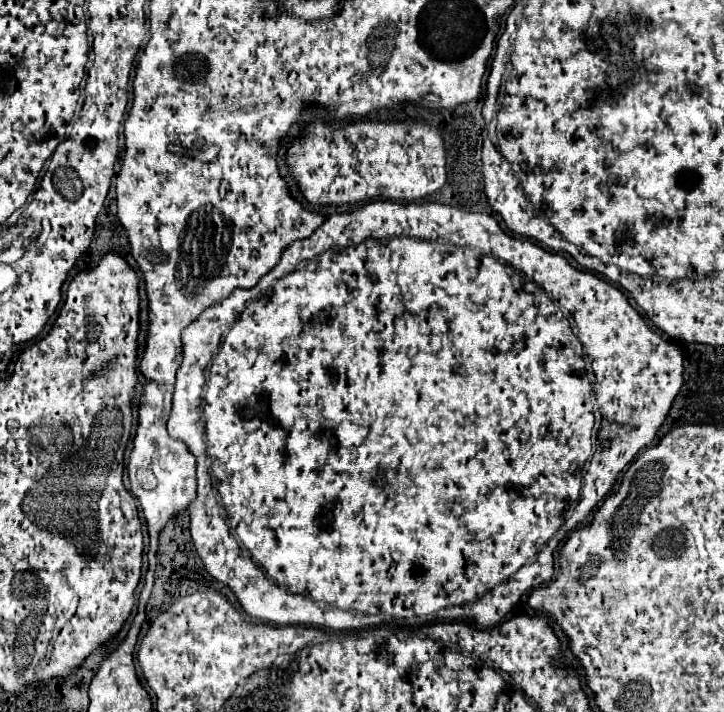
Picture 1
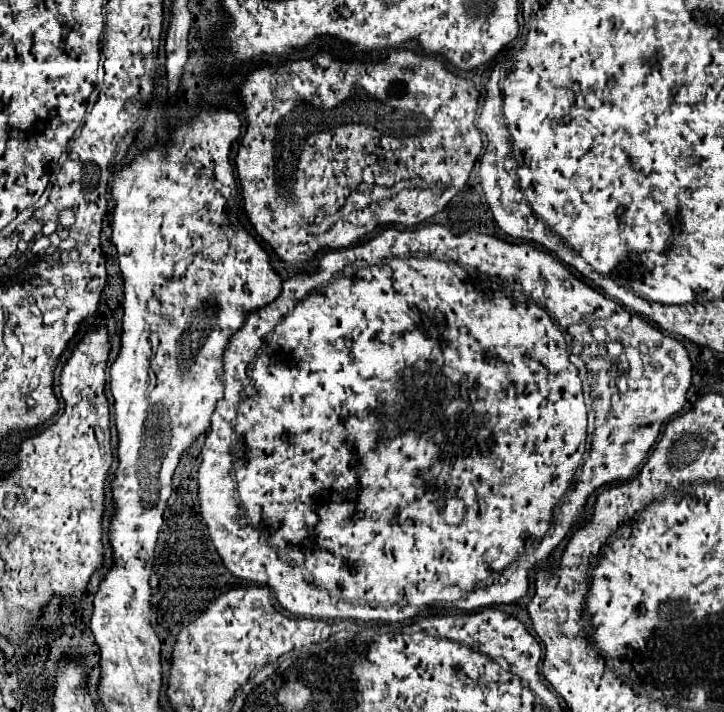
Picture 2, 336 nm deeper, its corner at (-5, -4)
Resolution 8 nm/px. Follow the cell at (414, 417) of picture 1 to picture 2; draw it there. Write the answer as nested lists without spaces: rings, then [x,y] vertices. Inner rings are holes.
[[[424,225],[424,227],[420,227],[420,229],[416,229],[416,231],[400,231],[400,229],[394,229],[394,227],[388,227],[388,229],[384,229],[384,231],[380,231],[380,233],[378,233],[378,235],[374,235],[374,237],[372,237],[372,239],[368,239],[368,241],[366,241],[366,243],[360,243],[360,245],[354,245],[354,247],[348,247],[348,249],[338,249],[338,251],[326,251],[326,253],[324,253],[324,255],[322,255],[322,259],[320,259],[320,261],[318,261],[318,267],[316,267],[316,269],[314,269],[314,271],[304,271],[304,273],[296,273],[296,275],[294,275],[294,277],[290,277],[290,279],[286,279],[286,281],[284,281],[284,283],[282,283],[282,291],[280,291],[280,295],[278,295],[278,297],[276,297],[276,299],[274,299],[274,301],[272,301],[272,303],[270,303],[270,305],[266,305],[266,307],[262,307],[262,309],[256,309],[256,311],[252,311],[252,313],[250,313],[250,315],[246,315],[246,319],[244,319],[244,327],[242,327],[242,329],[240,329],[240,331],[238,331],[238,333],[236,333],[236,335],[234,335],[234,337],[230,337],[230,341],[228,341],[228,345],[226,345],[226,347],[224,347],[224,355],[222,355],[222,377],[220,377],[220,379],[222,379],[222,383],[224,383],[224,397],[222,397],[222,399],[220,399],[220,401],[218,401],[218,403],[216,403],[216,409],[214,409],[214,415],[212,415],[212,429],[210,429],[210,435],[208,435],[208,437],[206,437],[206,443],[204,443],[204,447],[202,447],[202,463],[200,463],[200,471],[198,471],[198,497],[200,497],[200,515],[202,515],[202,519],[204,519],[204,523],[206,523],[206,527],[208,527],[208,535],[210,535],[210,539],[212,539],[212,543],[214,543],[214,547],[216,547],[216,551],[218,551],[218,555],[220,555],[220,559],[222,559],[222,563],[224,563],[224,567],[226,567],[226,569],[228,569],[228,571],[230,571],[230,573],[232,573],[232,575],[234,575],[234,577],[240,577],[240,579],[244,579],[244,581],[254,581],[254,583],[262,583],[262,585],[266,585],[266,587],[270,587],[270,589],[272,589],[272,591],[274,591],[274,595],[276,595],[276,601],[278,601],[278,603],[280,603],[280,605],[282,605],[282,607],[284,607],[284,609],[286,609],[286,611],[288,611],[288,613],[292,613],[292,615],[294,615],[294,617],[312,617],[312,619],[350,619],[350,621],[362,621],[362,623],[368,623],[368,621],[388,621],[388,623],[398,623],[398,621],[406,621],[406,619],[408,619],[408,615],[406,615],[406,613],[414,613],[414,617],[418,617],[418,615],[420,615],[420,617],[422,617],[422,615],[424,615],[424,613],[426,613],[426,611],[434,611],[434,609],[436,609],[436,611],[440,611],[440,609],[442,609],[442,611],[464,611],[464,609],[466,609],[466,611],[480,611],[480,609],[486,609],[486,607],[490,607],[490,605],[502,605],[502,603],[516,603],[516,601],[520,601],[520,599],[522,599],[522,597],[524,597],[524,595],[528,595],[528,591],[530,591],[530,575],[532,575],[532,571],[534,571],[534,569],[536,569],[536,567],[542,567],[542,563],[544,563],[544,565],[546,565],[546,561],[548,561],[548,559],[550,559],[550,557],[552,557],[552,553],[554,553],[554,549],[556,549],[556,547],[558,547],[558,545],[560,545],[560,541],[562,541],[562,539],[564,539],[564,537],[566,537],[566,535],[568,535],[568,531],[570,531],[570,529],[572,529],[572,527],[574,527],[574,525],[576,525],[576,523],[578,523],[578,521],[580,521],[580,519],[582,519],[582,517],[584,517],[584,509],[586,509],[586,503],[588,503],[588,497],[590,497],[590,495],[592,495],[592,493],[594,493],[594,491],[596,491],[596,489],[600,489],[600,487],[606,487],[606,485],[610,485],[610,483],[616,483],[616,481],[626,481],[626,479],[630,479],[630,477],[632,477],[632,475],[634,475],[634,473],[636,473],[636,471],[638,471],[638,467],[640,467],[640,463],[642,463],[642,459],[644,459],[644,457],[646,457],[646,453],[648,453],[648,451],[650,451],[650,447],[652,447],[652,445],[654,445],[654,441],[656,441],[656,439],[658,439],[658,435],[660,435],[660,427],[662,427],[662,423],[666,423],[666,421],[668,421],[668,419],[670,419],[670,417],[674,417],[674,415],[678,415],[678,413],[680,413],[680,411],[682,411],[682,407],[684,407],[684,403],[686,403],[686,401],[688,401],[688,399],[686,399],[686,393],[688,393],[688,389],[690,389],[690,381],[692,381],[692,361],[690,361],[690,357],[688,357],[688,353],[686,353],[686,349],[684,349],[684,345],[682,345],[682,343],[680,343],[680,341],[678,341],[678,339],[674,339],[674,337],[670,337],[670,335],[662,335],[662,331],[660,331],[660,329],[656,329],[656,327],[654,327],[654,325],[650,325],[650,323],[648,323],[648,321],[644,321],[644,319],[640,319],[640,317],[638,317],[638,315],[636,315],[636,313],[628,313],[628,311],[626,311],[626,309],[624,309],[624,307],[622,307],[622,305],[620,305],[620,303],[618,303],[618,307],[614,307],[614,313],[616,313],[616,315],[622,315],[622,323],[618,323],[618,329],[626,329],[626,327],[628,327],[628,331],[630,331],[630,333],[628,333],[628,345],[630,345],[630,347],[636,347],[636,349],[638,349],[638,343],[644,343],[644,345],[646,345],[646,347],[648,347],[648,353],[644,353],[644,355],[642,355],[642,363],[644,363],[644,375],[643,375],[643,371],[640,371],[640,363],[630,363],[630,364],[629,364],[629,368],[628,368],[628,375],[629,375],[629,377],[630,377],[630,381],[628,381],[628,386],[627,386],[627,387],[628,387],[628,391],[626,391],[626,397],[622,397],[622,399],[620,399],[620,403],[616,403],[616,407],[614,407],[614,405],[612,405],[612,393],[610,393],[610,387],[608,387],[608,389],[600,389],[600,391],[596,391],[596,387],[594,387],[594,393],[592,393],[592,395],[594,395],[594,411],[596,411],[596,431],[594,431],[594,429],[595,429],[595,421],[593,421],[593,420],[592,420],[592,421],[588,421],[588,423],[587,423],[587,433],[586,433],[586,419],[588,419],[588,417],[589,417],[589,418],[590,418],[590,417],[591,417],[591,418],[590,418],[590,419],[592,419],[592,418],[593,418],[593,417],[594,417],[594,416],[590,416],[590,415],[593,415],[593,414],[592,414],[592,413],[593,413],[593,410],[592,410],[592,401],[593,401],[593,399],[592,399],[592,397],[591,397],[591,387],[590,387],[590,385],[589,385],[589,384],[588,384],[588,382],[587,382],[587,381],[586,381],[586,380],[588,380],[588,376],[587,376],[587,374],[588,374],[588,371],[587,371],[587,368],[586,368],[586,365],[585,365],[585,363],[584,363],[584,362],[583,362],[583,361],[582,361],[582,360],[581,360],[581,359],[580,359],[580,358],[579,358],[579,357],[578,357],[578,356],[576,356],[576,355],[573,355],[573,354],[571,354],[571,353],[570,353],[570,347],[571,347],[571,345],[572,345],[572,339],[574,339],[574,353],[576,353],[576,341],[580,341],[580,339],[584,339],[584,337],[586,337],[586,339],[590,339],[590,331],[592,331],[592,329],[594,329],[594,327],[598,327],[598,325],[602,325],[602,327],[606,327],[606,315],[598,315],[598,307],[590,307],[590,303],[612,303],[612,301],[614,301],[614,299],[610,299],[610,297],[606,297],[606,295],[602,295],[602,293],[600,293],[600,291],[596,291],[596,289],[594,289],[594,287],[590,287],[590,285],[586,285],[586,283],[584,283],[584,281],[580,281],[580,279],[578,279],[578,277],[574,277],[574,273],[572,273],[572,271],[570,271],[570,269],[568,269],[568,271],[566,271],[566,267],[564,267],[564,265],[562,265],[562,263],[560,263],[560,261],[558,261],[558,259],[554,259],[554,255],[552,255],[552,253],[548,253],[548,251],[540,251],[540,249],[536,249],[536,247],[534,247],[534,245],[530,245],[530,243],[506,243],[506,241],[502,241],[502,239],[498,239],[498,237],[492,237],[492,235],[484,235],[484,233],[478,233],[478,231],[466,231],[466,233],[462,233],[462,235],[452,235],[452,231],[450,231],[450,229],[448,229],[448,227],[446,227],[446,225]],[[390,255],[410,255],[410,257],[390,257]],[[412,255],[416,255],[416,257],[412,257]],[[388,257],[390,257],[390,261],[386,261],[386,263],[380,263],[380,261],[382,261],[382,259],[388,259]],[[360,259],[364,259],[364,261],[366,261],[366,263],[364,263],[364,261],[360,261]],[[352,261],[360,261],[360,263],[358,263],[358,265],[356,265],[356,267],[354,267],[354,269],[350,269],[350,263],[352,263]],[[454,261],[456,261],[456,263],[454,263]],[[346,263],[348,263],[348,265],[346,265]],[[370,263],[374,263],[374,265],[370,265]],[[458,263],[462,263],[462,265],[458,265]],[[464,265],[472,265],[472,267],[474,267],[474,269],[472,269],[472,267],[464,267]],[[476,269],[478,269],[478,271],[476,271]],[[485,273],[488,273],[488,275],[485,275]],[[490,275],[498,275],[498,277],[500,277],[500,279],[498,279],[498,277],[490,277]],[[332,277],[334,277],[334,279],[332,279]],[[502,279],[504,279],[504,281],[510,281],[510,279],[516,279],[516,281],[518,281],[518,283],[520,283],[520,285],[522,285],[522,289],[524,289],[524,293],[528,293],[528,295],[530,295],[530,297],[534,297],[534,299],[530,299],[530,297],[526,297],[526,295],[524,295],[524,293],[520,293],[520,291],[518,291],[518,289],[514,289],[514,287],[512,287],[512,285],[508,285],[508,283],[504,283],[504,281],[502,281]],[[570,283],[572,283],[572,295],[574,295],[574,299],[562,299],[562,295],[564,295],[564,291],[566,291],[566,293],[568,293],[568,295],[566,295],[566,297],[570,297]],[[318,285],[322,285],[322,287],[318,287]],[[538,303],[542,303],[542,307],[540,307],[540,305],[538,305]],[[544,307],[546,307],[546,309],[544,309]],[[547,309],[548,309],[548,310],[547,310]],[[549,311],[550,311],[550,312],[549,312]],[[550,315],[552,315],[552,317],[554,317],[554,319],[552,319],[552,317],[550,317]],[[556,323],[558,323],[558,325],[560,325],[560,327],[562,327],[562,329],[568,329],[568,331],[570,331],[570,333],[572,333],[572,338],[571,338],[571,336],[570,336],[570,335],[569,335],[569,333],[568,333],[568,332],[567,332],[567,330],[564,330],[564,334],[563,334],[563,332],[562,332],[562,331],[561,331],[561,330],[560,330],[560,327],[558,327],[558,325],[556,325]],[[272,329],[274,329],[274,331],[272,331]],[[270,331],[272,331],[272,333],[270,333]],[[266,333],[270,333],[270,335],[268,335],[268,339],[266,339],[266,345],[264,345],[264,349],[262,349],[262,351],[260,351],[260,355],[258,355],[258,347],[262,347],[262,337],[264,337],[264,335],[266,335]],[[564,335],[565,335],[565,338],[566,338],[566,339],[564,339]],[[582,335],[584,335],[584,337],[582,337]],[[670,341],[672,341],[672,347],[670,347]],[[452,347],[454,347],[454,349],[452,349]],[[452,351],[454,351],[454,353],[452,353]],[[654,351],[656,351],[656,353],[654,353]],[[670,351],[672,351],[672,357],[670,357]],[[255,359],[256,359],[256,361],[255,361]],[[251,365],[252,365],[252,367],[250,367],[250,366],[251,366]],[[576,367],[577,367],[577,368],[578,368],[578,369],[576,369]],[[249,369],[250,369],[250,371],[252,371],[252,373],[250,373],[250,377],[249,377]],[[578,371],[579,371],[579,377],[578,377]],[[488,375],[494,375],[494,379],[488,379]],[[641,378],[642,378],[642,381],[638,381],[638,380],[640,380],[640,379],[641,379]],[[580,379],[581,379],[581,380],[582,380],[582,383],[581,383],[581,380],[580,380]],[[249,382],[250,382],[250,383],[249,383]],[[247,385],[248,385],[248,387],[246,387],[246,386],[247,386]],[[242,387],[246,387],[246,389],[244,389],[244,397],[242,397]],[[582,387],[583,387],[583,388],[584,388],[584,390],[583,390],[583,395],[582,395]],[[650,391],[652,391],[652,397],[650,397]],[[372,397],[378,397],[378,399],[372,399]],[[240,399],[242,399],[242,401],[240,401]],[[584,400],[585,400],[585,403],[586,403],[586,405],[584,405]],[[238,403],[240,403],[240,405],[238,405]],[[586,406],[587,406],[587,408],[588,408],[588,410],[589,410],[589,416],[588,416],[588,413],[586,413]],[[236,407],[238,407],[238,417],[236,417],[236,425],[234,425],[234,415],[236,415]],[[232,427],[234,427],[234,435],[232,435]],[[424,427],[434,427],[434,429],[436,429],[436,427],[438,427],[438,429],[440,429],[440,431],[442,431],[442,435],[438,435],[438,439],[434,439],[434,435],[426,435],[426,431],[424,431]],[[593,431],[594,431],[594,435],[592,435],[592,447],[590,447],[590,453],[588,453],[588,459],[586,459],[586,461],[584,461],[584,465],[582,465],[582,467],[580,467],[580,463],[582,463],[582,457],[584,457],[584,451],[586,451],[586,437],[588,437],[588,434],[592,434],[592,433],[593,433]],[[230,435],[232,435],[232,441],[230,441]],[[406,435],[408,435],[408,437],[406,437]],[[230,445],[232,445],[232,449],[230,449]],[[430,449],[432,449],[432,451],[430,451]],[[492,449],[494,449],[494,451],[492,451]],[[492,453],[494,453],[494,455],[492,455]],[[232,457],[234,457],[234,469],[232,469]],[[578,467],[580,467],[580,471],[578,471]],[[576,471],[578,471],[578,473],[576,473]],[[574,475],[576,475],[576,481],[574,481]],[[572,481],[574,481],[574,487],[572,487]],[[240,487],[244,487],[244,489],[240,489]],[[238,495],[240,495],[240,501],[242,501],[242,507],[244,507],[244,511],[246,511],[246,515],[244,515],[244,511],[242,511],[242,507],[240,507],[240,503],[238,503]],[[250,495],[262,495],[262,529],[268,529],[268,531],[274,531],[274,533],[270,533],[270,543],[272,543],[272,545],[274,545],[274,547],[276,547],[276,549],[280,549],[280,551],[284,551],[284,553],[286,553],[286,555],[288,555],[288,559],[290,559],[290,561],[292,561],[292,563],[296,563],[296,565],[300,565],[300,567],[294,567],[294,565],[292,565],[292,563],[286,563],[286,555],[280,555],[280,551],[272,551],[272,549],[270,549],[270,543],[266,543],[266,539],[264,539],[264,537],[262,537],[262,535],[258,535],[258,531],[254,531],[254,527],[256,527],[256,529],[260,529],[260,519],[254,519],[254,499],[250,499]],[[314,499],[316,499],[316,501],[314,501]],[[236,505],[237,505],[237,506],[238,506],[238,509],[236,509]],[[246,517],[248,517],[248,519],[250,519],[250,523],[252,523],[252,527],[250,527],[250,523],[248,523],[248,519],[246,519]],[[302,567],[304,567],[304,569],[306,569],[306,571],[308,571],[308,575],[310,575],[310,577],[312,577],[312,581],[314,581],[314,585],[316,585],[316,587],[314,587],[314,585],[312,585],[312,583],[310,583],[310,579],[308,579],[308,577],[306,577],[306,575],[304,575],[304,571],[302,571]],[[318,587],[320,587],[320,589],[324,589],[324,591],[318,591]],[[326,591],[328,591],[328,593],[330,593],[330,595],[332,595],[332,599],[330,599],[330,595],[326,595]],[[420,593],[422,593],[422,595],[420,595]],[[336,601],[342,601],[342,603],[336,603]],[[344,601],[346,601],[346,603],[344,603]],[[350,603],[352,603],[352,605],[354,605],[354,607],[350,607]],[[416,607],[418,607],[418,609],[416,609]],[[412,609],[414,609],[414,611],[412,611]]]

